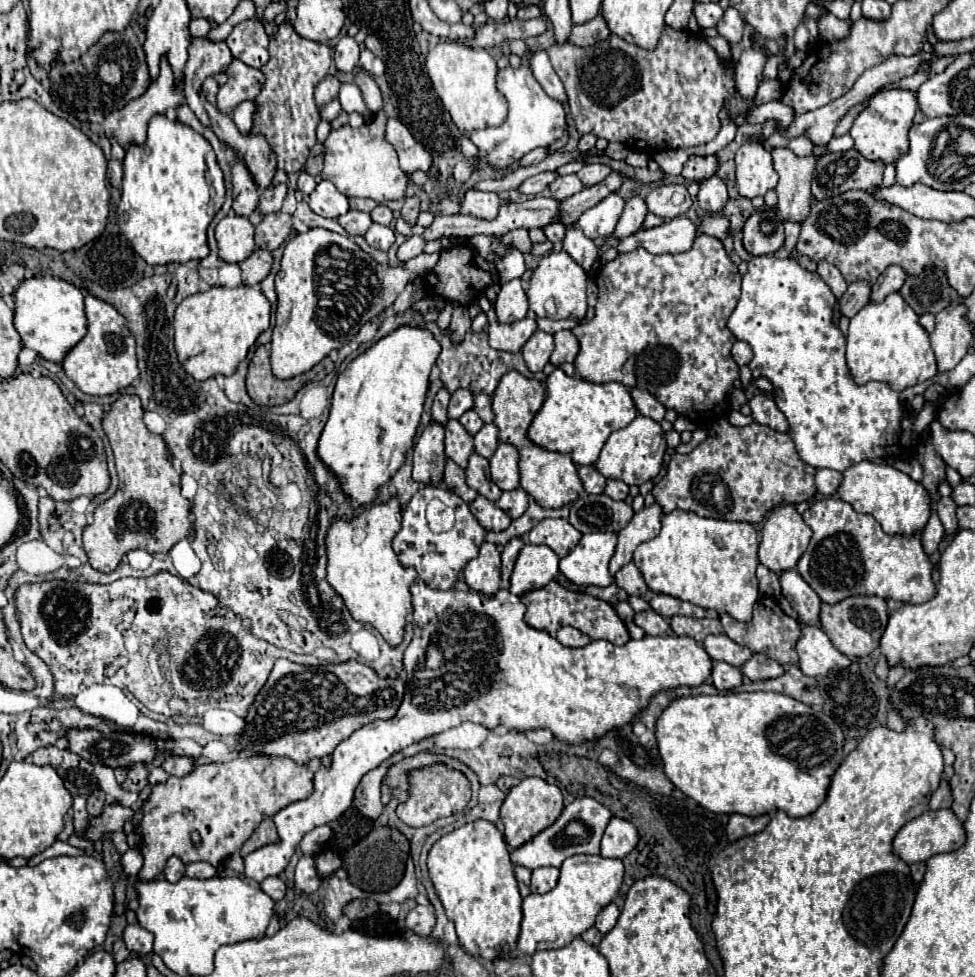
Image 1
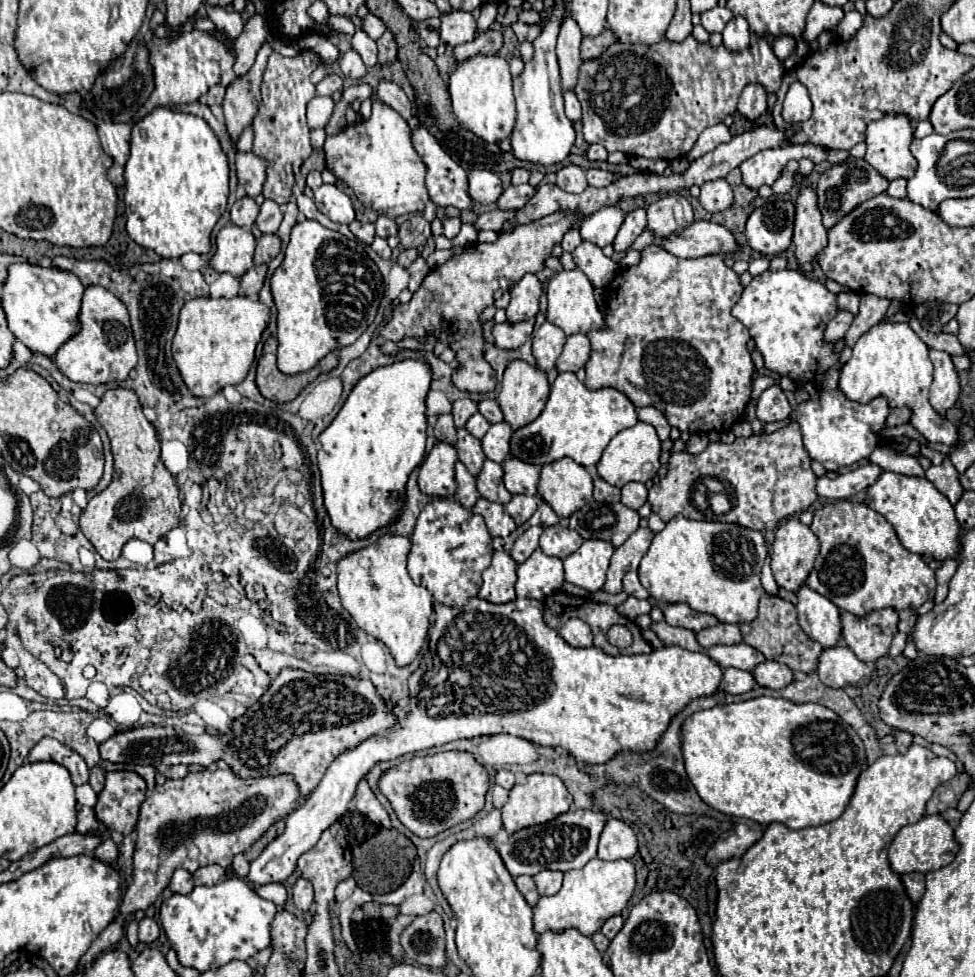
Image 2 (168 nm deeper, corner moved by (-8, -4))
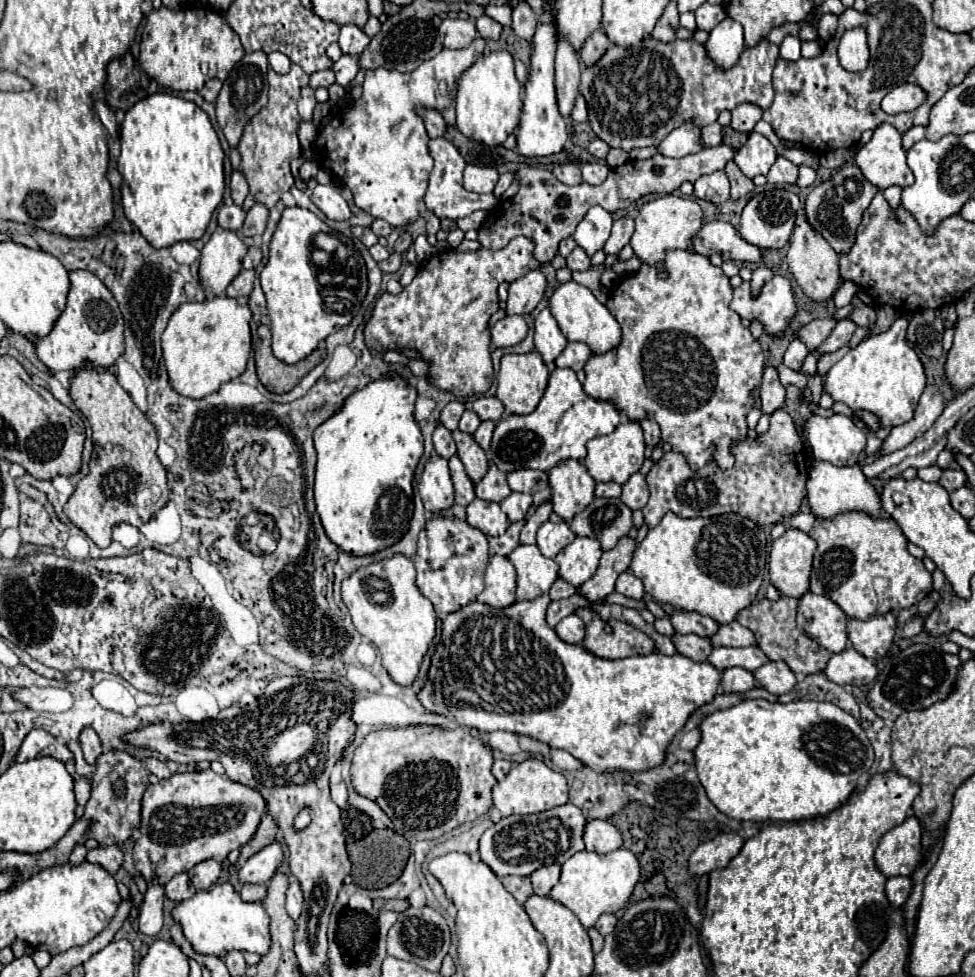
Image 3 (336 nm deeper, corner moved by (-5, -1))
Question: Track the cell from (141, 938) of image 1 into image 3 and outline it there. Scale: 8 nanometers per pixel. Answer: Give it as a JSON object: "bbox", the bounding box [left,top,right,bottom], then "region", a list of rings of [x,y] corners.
{"bbox":[138,877,164,935],"region":[[[154,877],[148,883],[148,891],[144,895],[142,911],[138,917],[138,925],[144,935],[156,935],[162,929],[162,903],[164,903],[164,887]]]}

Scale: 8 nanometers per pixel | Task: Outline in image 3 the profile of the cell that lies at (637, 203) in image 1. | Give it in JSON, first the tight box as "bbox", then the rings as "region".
{"bbox":[604,217,634,255],"region":[[[622,217],[622,219],[614,221],[614,225],[612,225],[612,235],[608,237],[608,241],[606,241],[606,245],[604,245],[604,253],[606,253],[606,255],[618,255],[620,249],[630,243],[632,233],[634,233],[634,219]]]}

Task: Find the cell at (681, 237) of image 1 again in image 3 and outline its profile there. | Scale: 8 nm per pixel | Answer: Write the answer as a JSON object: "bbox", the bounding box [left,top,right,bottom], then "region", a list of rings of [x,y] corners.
{"bbox":[694,221,764,263],"region":[[[722,221],[704,223],[700,233],[694,237],[694,251],[710,257],[712,253],[722,255],[730,261],[740,263],[762,263],[764,251],[740,237],[740,233]]]}

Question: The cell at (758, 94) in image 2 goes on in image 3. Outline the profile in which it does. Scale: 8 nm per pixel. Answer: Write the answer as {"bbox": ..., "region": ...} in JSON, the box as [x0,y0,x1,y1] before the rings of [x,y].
{"bbox":[730,103,762,133],"region":[[[742,103],[736,109],[732,109],[732,123],[730,127],[740,133],[750,133],[754,125],[762,119],[762,109],[752,103]]]}

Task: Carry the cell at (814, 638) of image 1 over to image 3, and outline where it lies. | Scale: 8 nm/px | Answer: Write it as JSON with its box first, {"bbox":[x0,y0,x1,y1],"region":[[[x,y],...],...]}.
{"bbox":[824,645,878,685],"region":[[[848,645],[842,653],[834,653],[830,657],[824,673],[838,685],[868,685],[876,679],[878,669],[872,659],[866,659]]]}

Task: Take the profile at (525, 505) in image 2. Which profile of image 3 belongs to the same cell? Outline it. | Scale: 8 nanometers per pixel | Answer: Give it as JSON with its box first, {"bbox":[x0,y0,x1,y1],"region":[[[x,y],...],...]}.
{"bbox":[500,493,532,521],"region":[[[512,493],[508,499],[504,499],[500,503],[502,511],[508,515],[510,521],[524,519],[524,515],[530,509],[530,505],[532,505],[532,495],[526,495],[526,493]]]}

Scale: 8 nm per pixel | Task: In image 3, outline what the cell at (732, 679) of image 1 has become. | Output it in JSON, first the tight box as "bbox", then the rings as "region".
{"bbox":[722,667,754,693],"region":[[[730,667],[722,671],[722,691],[724,693],[746,693],[754,689],[754,675],[742,667]]]}

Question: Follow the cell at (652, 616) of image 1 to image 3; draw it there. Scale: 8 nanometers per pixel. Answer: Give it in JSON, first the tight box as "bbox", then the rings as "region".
{"bbox":[672,633,712,663],"region":[[[676,633],[672,637],[678,653],[682,653],[684,657],[696,661],[696,663],[704,663],[708,661],[708,655],[712,651],[712,645],[708,643],[708,639],[698,637],[698,635],[680,635]]]}

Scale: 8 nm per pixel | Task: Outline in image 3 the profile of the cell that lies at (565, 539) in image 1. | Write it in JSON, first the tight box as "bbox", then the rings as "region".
{"bbox":[536,521,576,557],"region":[[[546,521],[538,529],[536,545],[544,557],[556,557],[560,549],[564,549],[568,543],[572,543],[572,539],[576,539],[576,535],[570,531],[570,527],[564,521],[560,521],[560,523]]]}

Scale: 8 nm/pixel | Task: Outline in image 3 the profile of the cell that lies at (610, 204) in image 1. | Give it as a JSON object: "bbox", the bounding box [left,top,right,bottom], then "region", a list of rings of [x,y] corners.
{"bbox":[574,207,612,257],"region":[[[592,207],[578,223],[574,241],[588,253],[588,257],[592,257],[596,251],[604,247],[606,239],[610,237],[610,227],[612,227],[612,215],[602,207]]]}

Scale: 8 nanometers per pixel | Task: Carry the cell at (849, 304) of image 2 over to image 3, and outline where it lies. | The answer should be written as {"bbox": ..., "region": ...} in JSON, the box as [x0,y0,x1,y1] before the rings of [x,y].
{"bbox":[850,307,876,327],"region":[[[856,307],[850,319],[860,327],[868,327],[876,321],[876,311],[872,307]]]}

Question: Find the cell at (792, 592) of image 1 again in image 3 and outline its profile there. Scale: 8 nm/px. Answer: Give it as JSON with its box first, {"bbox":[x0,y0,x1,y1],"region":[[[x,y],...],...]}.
{"bbox":[798,593,848,653],"region":[[[806,593],[798,607],[798,627],[830,653],[844,651],[848,643],[844,611],[828,597]]]}

